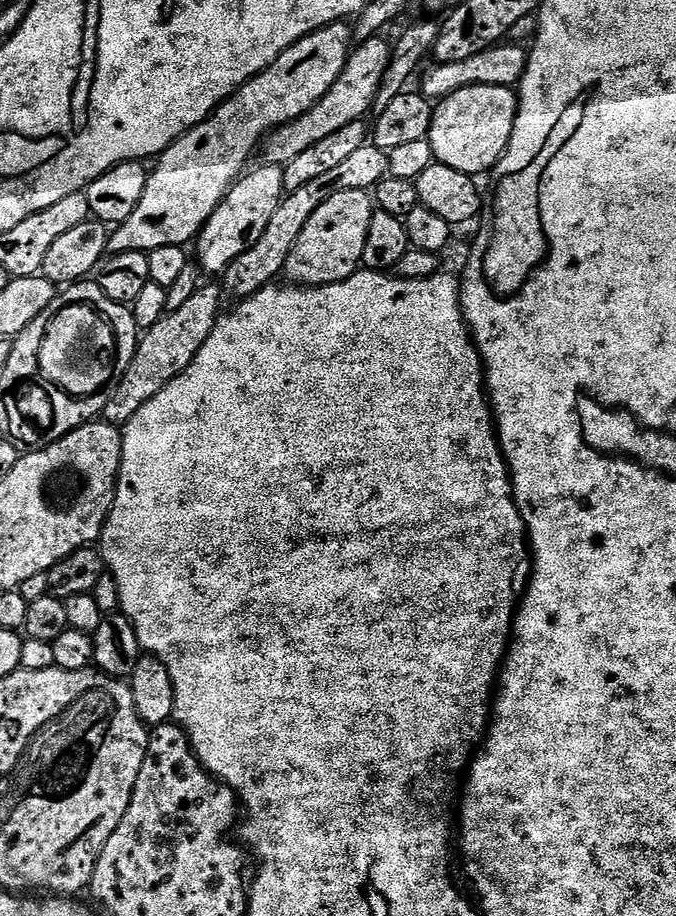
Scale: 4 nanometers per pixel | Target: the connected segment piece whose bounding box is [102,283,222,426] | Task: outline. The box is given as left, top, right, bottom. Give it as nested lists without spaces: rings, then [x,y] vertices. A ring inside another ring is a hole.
[[[205,283],[179,310],[168,312],[158,326],[147,329],[139,337],[128,372],[103,410],[102,416],[107,423],[117,426],[128,424],[130,418],[134,418],[146,402],[150,402],[150,398],[162,394],[162,390],[166,390],[166,386],[170,386],[170,382],[174,382],[174,378],[178,378],[178,374],[194,362],[198,350],[202,350],[206,338],[210,338],[214,326],[222,318],[222,288],[219,283],[216,284]]]

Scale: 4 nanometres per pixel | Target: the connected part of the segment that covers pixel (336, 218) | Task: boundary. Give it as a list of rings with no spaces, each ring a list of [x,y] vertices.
[[[342,190],[342,194],[334,194],[334,198],[328,198],[310,216],[310,222],[306,226],[302,226],[302,230],[298,234],[298,242],[294,246],[294,250],[290,250],[290,258],[286,262],[283,275],[289,276],[292,279],[289,281],[293,285],[321,288],[323,284],[341,284],[355,272],[361,271],[373,215],[374,196],[371,191]]]

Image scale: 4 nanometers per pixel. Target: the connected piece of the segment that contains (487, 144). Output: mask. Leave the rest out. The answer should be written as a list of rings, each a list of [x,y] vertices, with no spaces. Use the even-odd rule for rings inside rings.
[[[475,84],[444,97],[435,105],[427,138],[436,155],[435,163],[462,170],[473,178],[479,177],[479,172],[491,173],[508,149],[519,110],[517,93],[509,86]]]

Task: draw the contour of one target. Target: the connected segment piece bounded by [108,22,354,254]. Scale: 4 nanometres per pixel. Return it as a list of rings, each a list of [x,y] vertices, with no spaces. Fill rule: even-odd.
[[[337,22],[335,24],[327,24],[326,27],[320,28],[317,32],[309,32],[307,36],[303,36],[297,44],[291,44],[279,58],[273,62],[263,72],[259,72],[252,80],[247,80],[244,85],[235,92],[233,96],[229,96],[215,112],[212,113],[208,119],[203,120],[197,128],[191,128],[184,135],[175,140],[167,150],[161,152],[158,159],[155,161],[156,169],[153,167],[148,173],[148,181],[146,182],[146,190],[142,194],[142,202],[138,202],[138,206],[134,210],[134,214],[130,214],[130,218],[126,218],[126,222],[119,225],[108,237],[108,252],[115,254],[117,252],[153,252],[158,250],[158,246],[188,246],[199,237],[200,231],[204,225],[212,219],[212,215],[216,212],[217,208],[224,200],[224,195],[231,190],[233,184],[244,175],[246,169],[249,167],[248,159],[256,152],[256,147],[261,147],[262,141],[269,134],[276,131],[277,128],[282,127],[284,124],[290,124],[298,119],[300,116],[306,114],[314,107],[321,98],[338,82],[338,78],[342,74],[344,67],[348,65],[348,57],[354,51],[354,32],[347,23]]]

